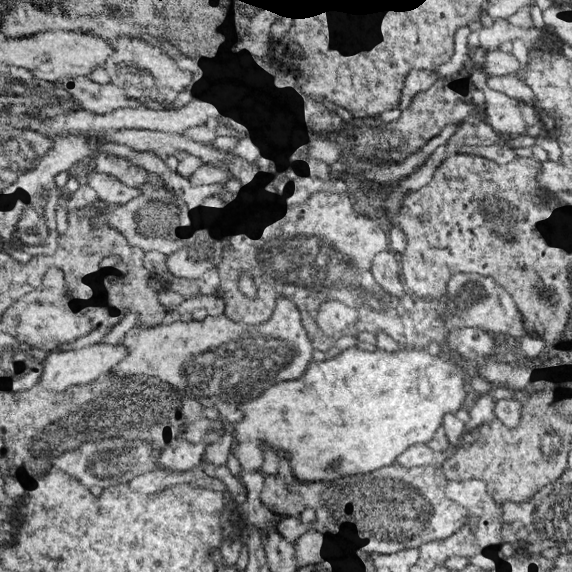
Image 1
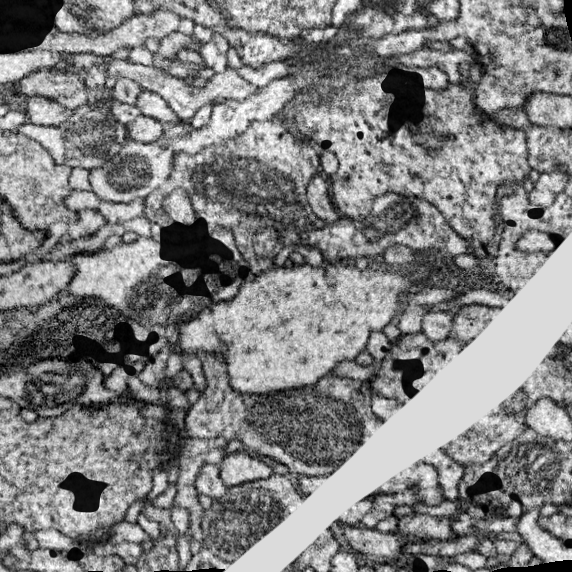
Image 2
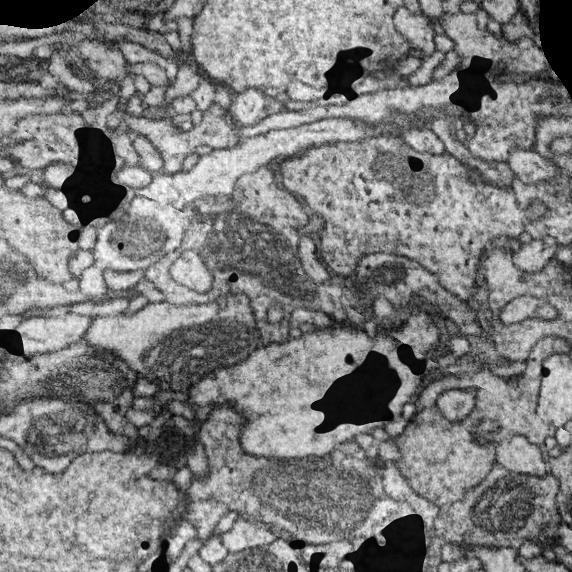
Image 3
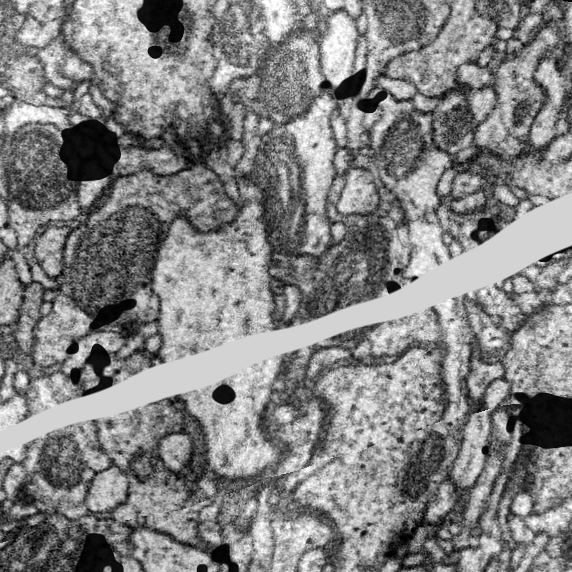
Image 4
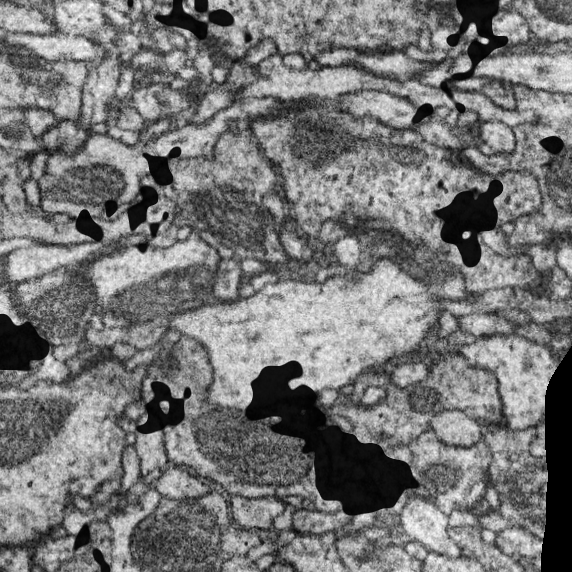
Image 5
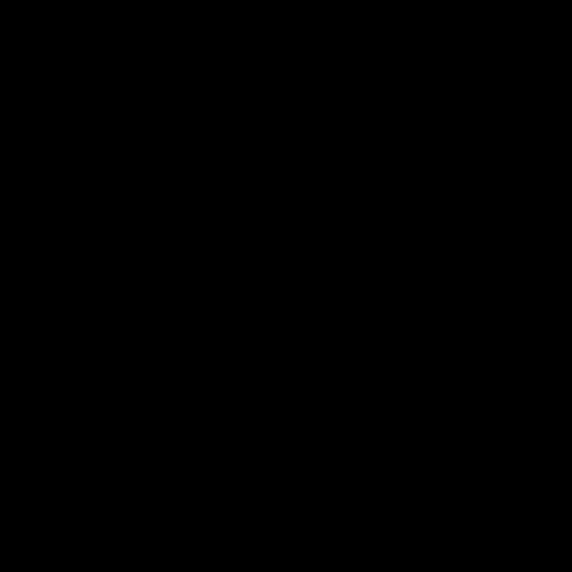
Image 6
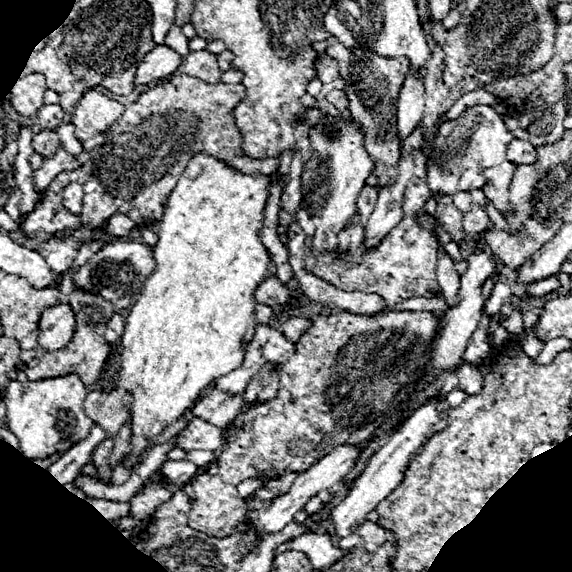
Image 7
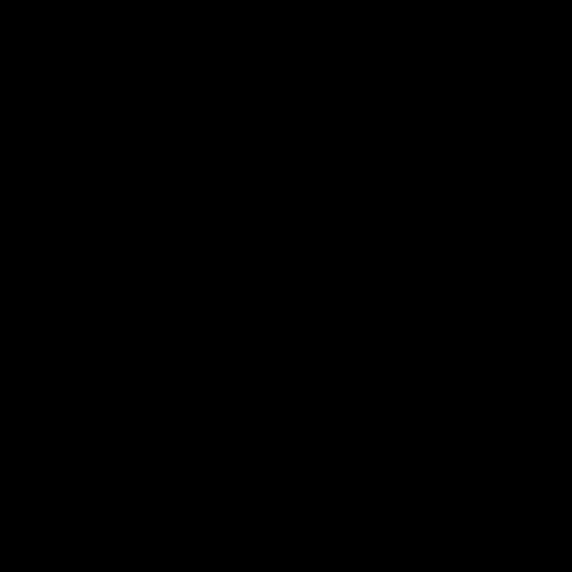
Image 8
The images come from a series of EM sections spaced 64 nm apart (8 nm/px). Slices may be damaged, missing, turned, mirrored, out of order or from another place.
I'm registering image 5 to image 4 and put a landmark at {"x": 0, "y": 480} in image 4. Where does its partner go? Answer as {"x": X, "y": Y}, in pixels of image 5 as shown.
{"x": 470, "y": 535}

